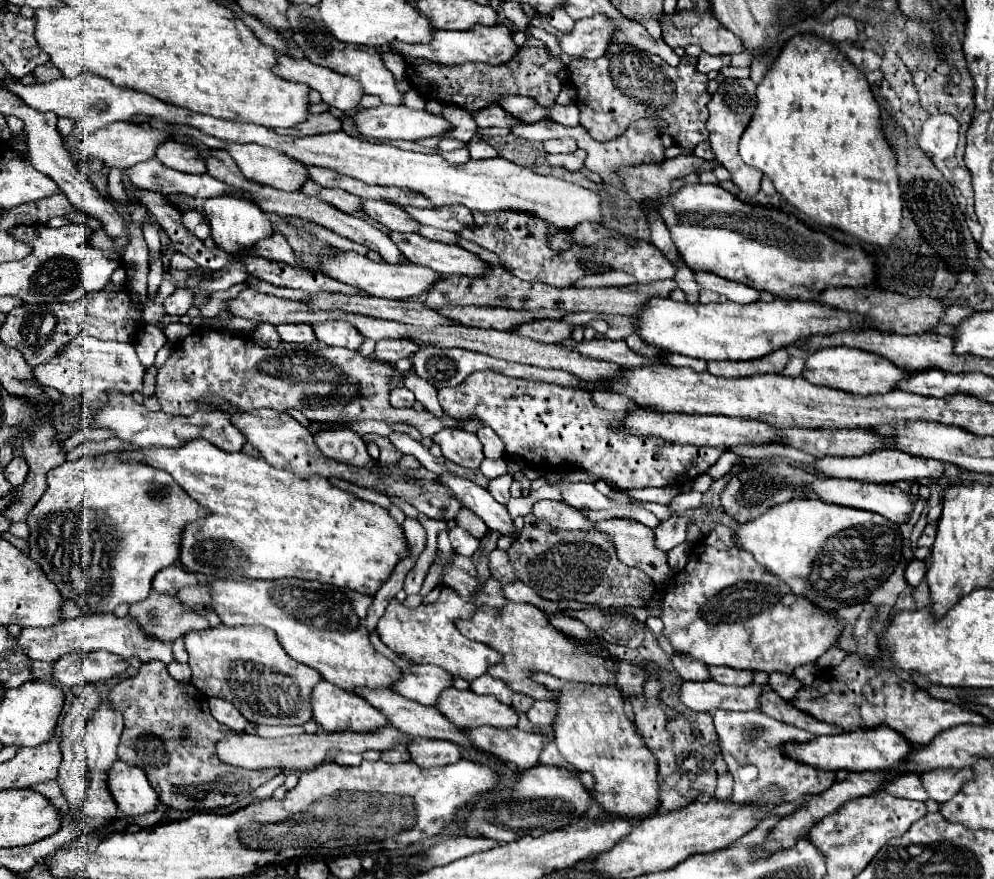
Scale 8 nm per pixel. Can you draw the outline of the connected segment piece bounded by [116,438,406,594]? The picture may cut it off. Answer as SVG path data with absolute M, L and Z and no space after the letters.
M196 438L178 448L128 448L118 450L116 454L122 460L138 460L166 470L188 496L210 510L210 516L190 522L182 532L180 562L194 574L200 572L214 578L244 580L302 578L346 586L362 594L376 594L376 590L388 580L396 562L406 558L404 530L390 518L388 510L332 486L326 478L304 480L290 470L270 466L264 458L218 450L218 446L204 438Z

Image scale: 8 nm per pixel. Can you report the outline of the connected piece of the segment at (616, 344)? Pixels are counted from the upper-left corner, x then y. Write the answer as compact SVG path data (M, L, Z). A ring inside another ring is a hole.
M568 338L566 342L558 342L560 346L570 346L572 350L576 348L580 354L586 354L588 358L602 358L602 360L610 360L616 362L620 366L642 366L642 364L656 364L660 362L660 358L644 358L634 354L624 340L610 340L610 338L602 338L602 340L582 340L576 342L574 338Z

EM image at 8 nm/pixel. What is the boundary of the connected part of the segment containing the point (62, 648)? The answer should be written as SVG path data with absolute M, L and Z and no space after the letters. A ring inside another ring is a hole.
M84 614L74 620L60 620L50 628L22 628L18 636L18 646L22 646L26 650L26 656L30 656L32 660L44 660L44 662L54 662L68 652L94 652L94 650L108 650L122 658L136 656L142 662L162 660L164 664L170 664L174 660L170 642L152 640L144 636L144 632L136 624L132 624L130 616L116 618L114 614L102 614L102 616Z

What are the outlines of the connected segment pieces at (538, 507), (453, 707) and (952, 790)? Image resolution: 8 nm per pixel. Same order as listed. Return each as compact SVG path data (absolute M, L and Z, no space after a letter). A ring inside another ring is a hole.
M538 500L532 506L532 514L536 518L542 518L544 522L550 522L554 528L562 528L562 530L590 530L592 528L592 522L588 522L576 508L556 500Z
M454 686L446 688L438 696L436 708L458 728L474 728L484 724L512 728L518 724L516 712L498 702L494 696L478 696L472 690L456 690Z
M968 768L966 770L930 770L920 776L928 798L936 802L950 800L958 792L958 788L970 778L972 778L972 772Z

